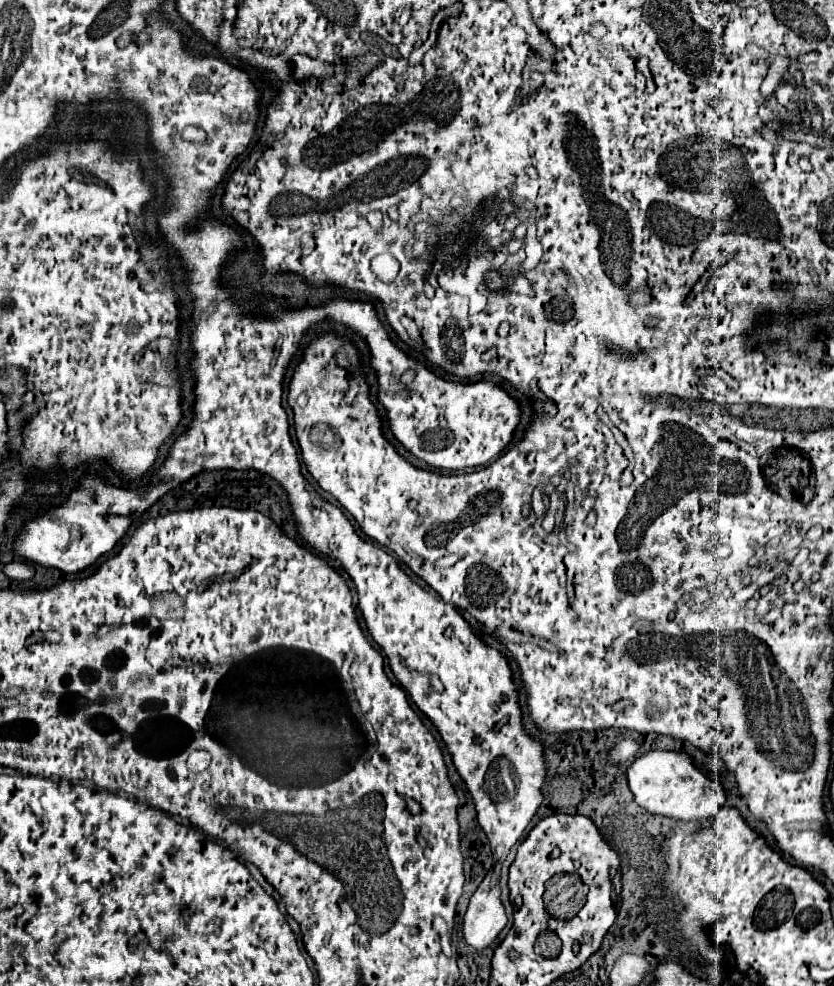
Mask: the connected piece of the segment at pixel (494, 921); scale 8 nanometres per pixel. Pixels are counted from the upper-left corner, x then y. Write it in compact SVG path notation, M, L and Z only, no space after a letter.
M495 864L475 894L463 916L463 938L475 950L487 948L505 928L507 916L499 900L499 866Z

